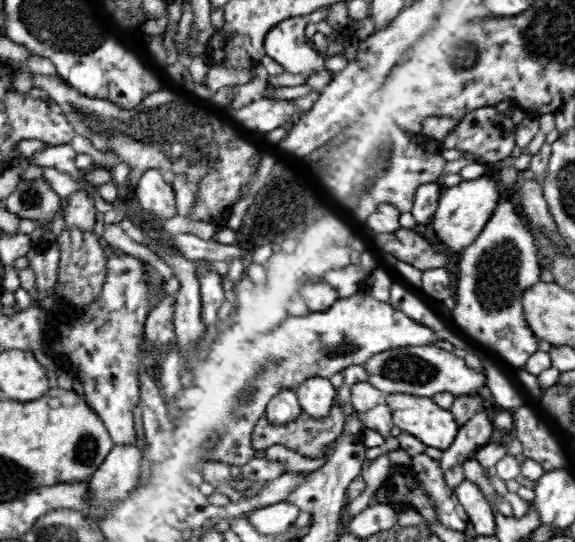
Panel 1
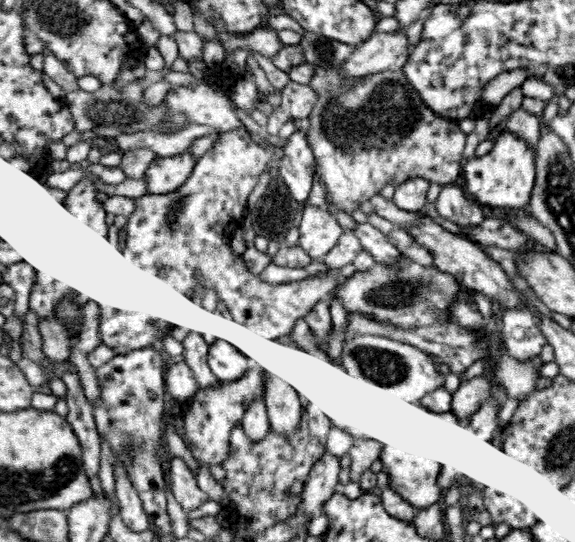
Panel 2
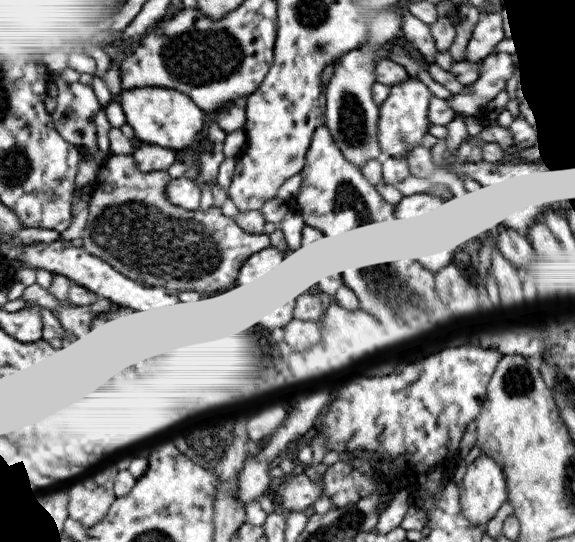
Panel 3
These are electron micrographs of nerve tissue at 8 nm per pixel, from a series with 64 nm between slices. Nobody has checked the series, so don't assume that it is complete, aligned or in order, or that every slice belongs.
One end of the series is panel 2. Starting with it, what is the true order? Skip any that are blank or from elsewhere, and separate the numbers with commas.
2, 1, 3

